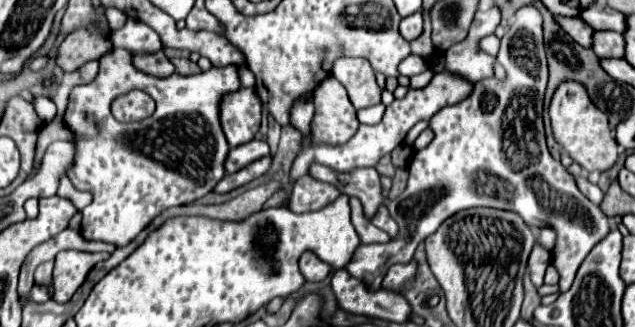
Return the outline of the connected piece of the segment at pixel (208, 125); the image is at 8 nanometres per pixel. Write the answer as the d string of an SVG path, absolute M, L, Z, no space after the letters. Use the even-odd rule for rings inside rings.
M112 49L110 53L100 57L100 73L92 83L76 85L72 89L68 107L62 115L64 125L66 121L72 121L70 129L76 137L74 165L68 171L68 179L76 189L92 193L92 203L82 209L82 225L80 225L82 237L124 247L152 221L152 217L156 217L164 209L192 203L202 195L206 195L208 191L212 191L214 185L222 179L224 173L222 163L230 149L220 125L220 101L222 95L234 93L236 89L240 89L240 77L236 65L220 69L212 67L206 73L186 77L172 73L170 77L160 79L138 71L132 65L132 53L128 53L126 49ZM132 89L142 89L144 93L152 95L152 99L156 101L156 111L148 119L136 123L120 123L110 113L112 99Z

